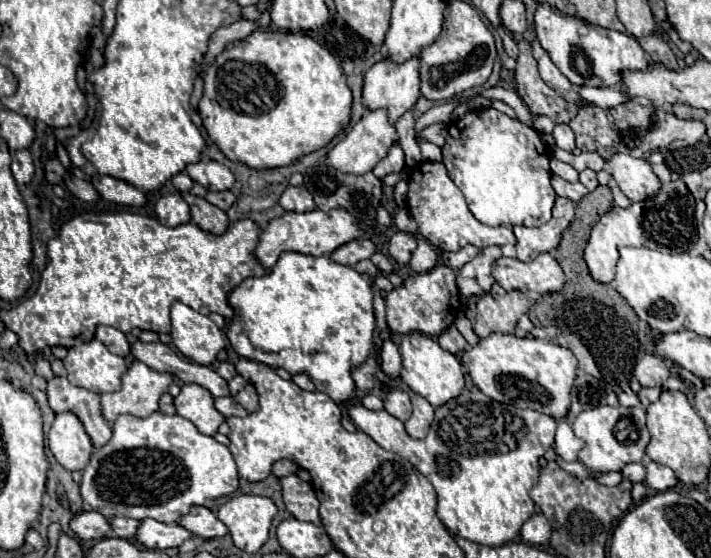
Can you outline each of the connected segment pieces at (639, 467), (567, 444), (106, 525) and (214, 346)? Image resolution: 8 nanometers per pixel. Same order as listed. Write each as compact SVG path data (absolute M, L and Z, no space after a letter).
M626 464L626 468L622 468L622 476L624 480L630 480L630 482L642 482L646 476L644 464Z
M560 420L558 430L556 430L556 442L554 442L556 454L562 460L572 462L572 460L576 460L578 448L582 448L582 440L578 440L578 436L572 432L572 426L566 420Z
M96 510L76 514L74 520L70 522L70 528L82 540L100 540L100 538L104 538L104 536L108 536L112 532L110 520L104 514L96 512Z
M174 302L172 316L172 342L176 348L196 364L212 364L220 350L226 348L224 332L204 314L192 310L182 302Z

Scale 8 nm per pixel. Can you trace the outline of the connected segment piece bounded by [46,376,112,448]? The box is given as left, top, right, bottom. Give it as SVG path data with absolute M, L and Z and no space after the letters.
M54 376L46 386L48 404L52 412L72 412L80 418L94 448L102 448L112 436L112 424L104 418L100 408L100 394L74 386L66 378Z

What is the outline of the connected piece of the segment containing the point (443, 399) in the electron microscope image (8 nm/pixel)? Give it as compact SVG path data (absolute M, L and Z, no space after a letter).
M420 332L406 334L400 342L400 352L402 352L402 372L400 372L402 380L410 386L412 392L424 396L434 408L460 396L462 390L466 388L460 360L452 352L444 350L432 336Z

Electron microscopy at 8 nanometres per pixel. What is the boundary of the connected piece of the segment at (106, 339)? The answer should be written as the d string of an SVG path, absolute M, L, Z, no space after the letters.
M98 326L96 328L96 338L110 350L110 352L114 352L114 354L118 354L118 356L126 356L128 352L130 352L130 344L128 344L128 338L120 332L120 330L116 330L116 328L112 328L112 326Z

